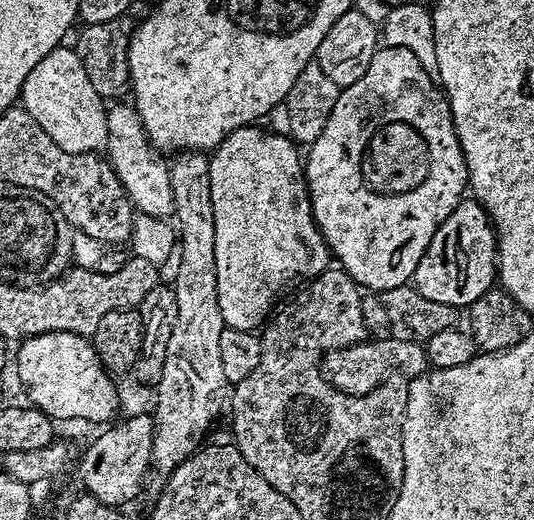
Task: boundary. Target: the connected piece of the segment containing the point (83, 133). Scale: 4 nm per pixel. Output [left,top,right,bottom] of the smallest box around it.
[20,48,107,153]

